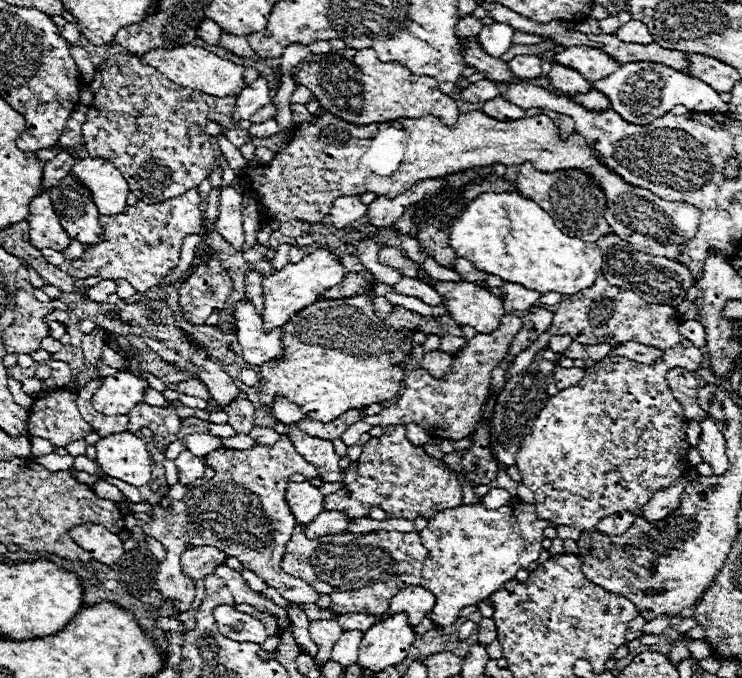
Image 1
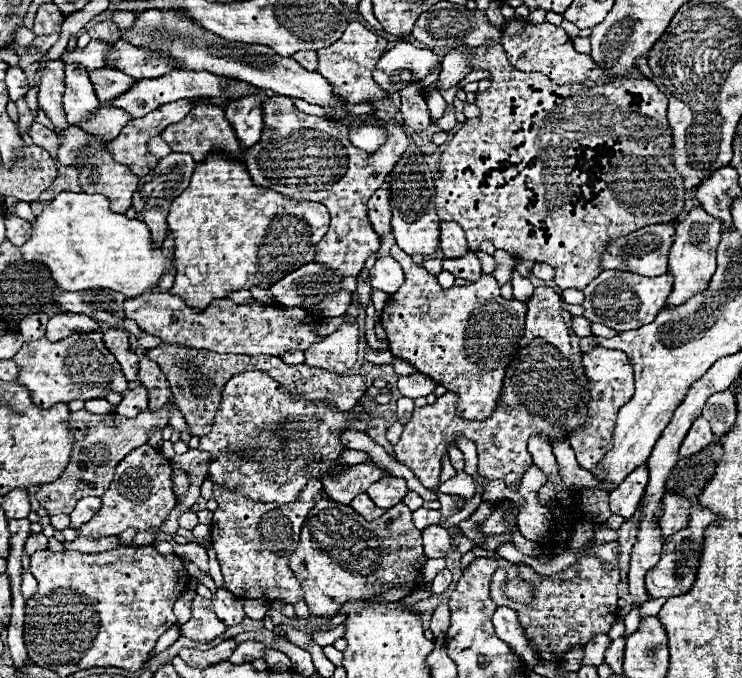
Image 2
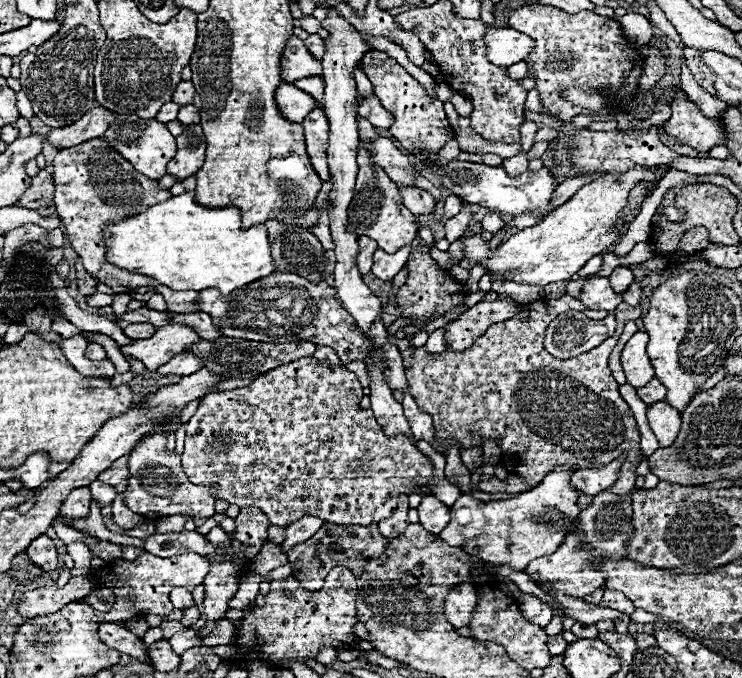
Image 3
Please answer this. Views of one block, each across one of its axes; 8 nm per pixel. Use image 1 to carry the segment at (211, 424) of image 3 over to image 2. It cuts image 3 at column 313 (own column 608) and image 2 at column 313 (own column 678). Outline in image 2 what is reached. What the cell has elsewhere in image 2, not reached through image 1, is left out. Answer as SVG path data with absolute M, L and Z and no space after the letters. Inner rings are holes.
M352 300L348 312L344 314L346 322L330 336L322 338L320 342L312 344L312 350L324 350L308 354L310 366L320 366L324 370L332 370L334 374L344 374L356 364L356 352L358 352L358 306ZM244 372L228 380L222 390L220 410L214 418L212 432L201 436L199 450L206 450L216 460L210 464L210 480L226 488L238 488L244 496L260 502L294 502L308 478L320 478L342 464L338 462L344 446L340 444L340 432L348 430L350 424L362 422L364 412L334 412L328 404L298 400L298 396L284 394L282 388L262 372Z

